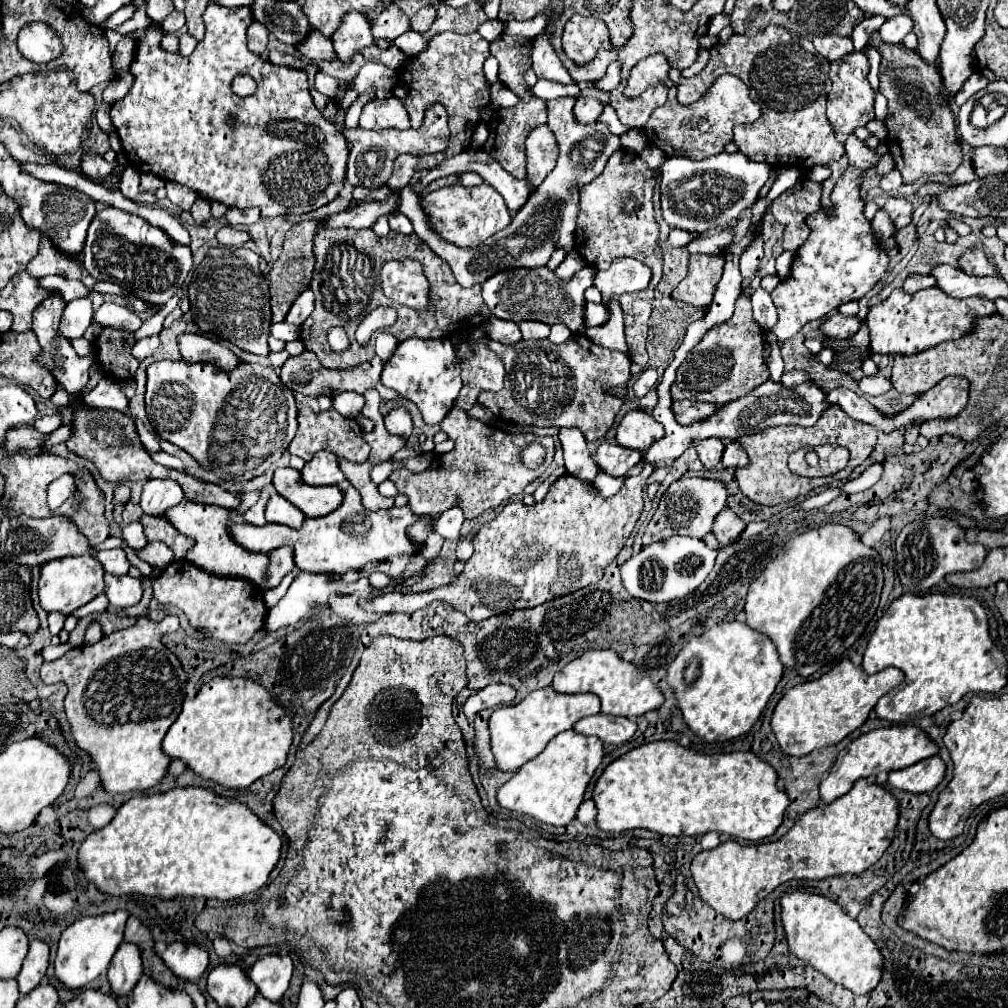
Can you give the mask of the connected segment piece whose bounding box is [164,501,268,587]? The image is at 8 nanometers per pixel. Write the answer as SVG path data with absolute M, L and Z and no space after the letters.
M182 501L174 505L172 509L164 511L164 517L186 537L192 537L196 543L188 551L186 559L192 561L196 567L212 573L212 575L224 575L224 577L244 577L252 581L254 585L262 587L264 585L264 569L268 565L268 555L266 553L252 553L246 551L244 547L236 545L230 537L228 523L230 515L226 509L216 507L216 505L202 505L202 503L192 503L192 501Z

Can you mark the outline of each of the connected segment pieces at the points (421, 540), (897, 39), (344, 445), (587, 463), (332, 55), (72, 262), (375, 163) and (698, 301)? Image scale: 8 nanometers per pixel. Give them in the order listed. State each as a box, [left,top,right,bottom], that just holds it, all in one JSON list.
[[408,521,434,547],[880,15,912,43],[290,409,370,463],[558,429,598,481],[298,29,336,63],[26,237,82,279],[344,105,448,189],[674,255,724,309]]

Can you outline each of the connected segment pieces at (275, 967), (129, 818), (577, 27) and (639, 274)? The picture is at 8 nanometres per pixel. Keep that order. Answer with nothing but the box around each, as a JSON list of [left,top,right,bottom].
[[250,953,294,1001],[78,787,282,899],[562,17,610,63],[594,259,652,305]]

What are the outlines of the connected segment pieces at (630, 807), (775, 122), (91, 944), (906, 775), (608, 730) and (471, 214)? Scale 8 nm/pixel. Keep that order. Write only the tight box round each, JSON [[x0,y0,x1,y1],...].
[[594,741,790,841],[678,25,844,167],[56,911,128,989],[888,755,946,793],[574,713,638,745],[420,183,512,247]]

